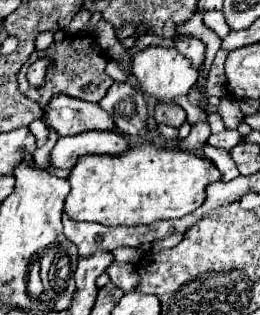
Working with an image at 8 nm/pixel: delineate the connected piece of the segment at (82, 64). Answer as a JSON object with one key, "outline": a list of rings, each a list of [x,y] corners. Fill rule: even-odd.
{"outline":[[[82,33],[82,35],[76,35],[76,39],[70,37],[70,39],[64,39],[64,41],[58,41],[58,43],[54,41],[46,51],[34,51],[30,55],[28,63],[24,63],[24,67],[18,73],[18,85],[20,85],[20,91],[26,97],[36,99],[42,107],[46,107],[46,103],[52,99],[52,95],[58,95],[58,93],[98,103],[106,95],[108,87],[114,83],[104,73],[104,67],[106,67],[104,51],[98,47],[98,43],[96,43],[96,39],[92,35]],[[44,55],[52,55],[52,59],[56,59],[56,67],[52,67],[52,71],[48,71],[48,83],[44,83],[44,87],[32,87],[28,83],[28,79],[26,79],[26,69],[32,65],[32,61],[42,59]]]}

